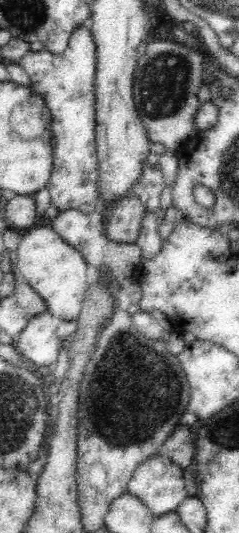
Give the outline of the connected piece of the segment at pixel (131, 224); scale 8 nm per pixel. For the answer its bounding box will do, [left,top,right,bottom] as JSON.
[94,191,145,243]

